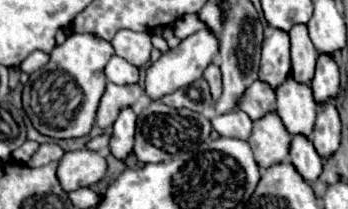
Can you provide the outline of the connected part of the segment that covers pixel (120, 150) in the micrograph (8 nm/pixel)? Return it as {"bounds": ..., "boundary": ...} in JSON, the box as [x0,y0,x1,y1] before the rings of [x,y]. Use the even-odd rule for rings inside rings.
{"bounds":[111,108,135,160],"boundary":[[[131,108],[121,110],[119,118],[111,128],[111,154],[117,160],[125,160],[133,152],[133,136],[135,136],[135,114]]]}

